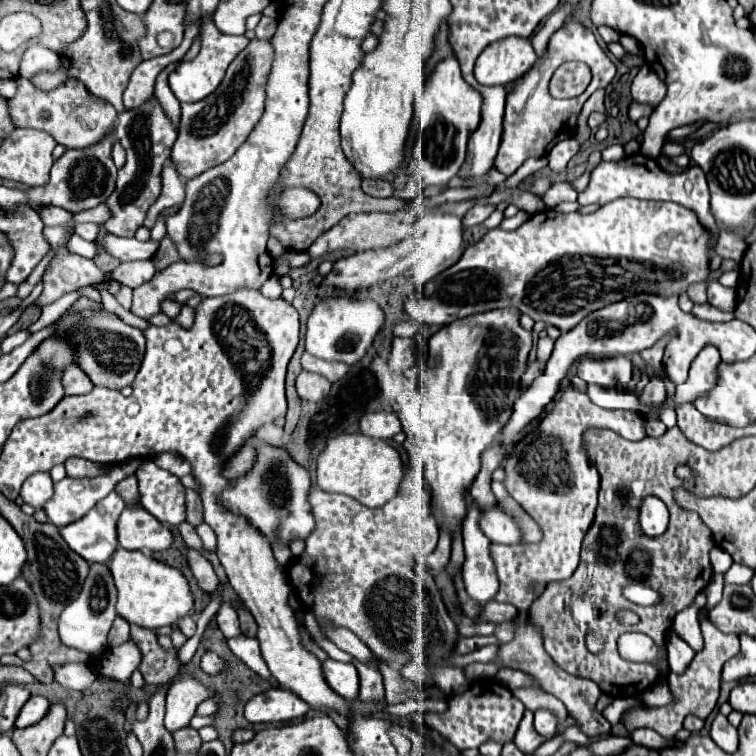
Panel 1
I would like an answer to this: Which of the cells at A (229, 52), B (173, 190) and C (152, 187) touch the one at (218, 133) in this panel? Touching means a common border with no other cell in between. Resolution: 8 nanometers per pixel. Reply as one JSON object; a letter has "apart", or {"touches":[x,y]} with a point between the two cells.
{"A":{"touches":[220,81]},"B":{"touches":[176,170]},"C":{"touches":[174,142]}}

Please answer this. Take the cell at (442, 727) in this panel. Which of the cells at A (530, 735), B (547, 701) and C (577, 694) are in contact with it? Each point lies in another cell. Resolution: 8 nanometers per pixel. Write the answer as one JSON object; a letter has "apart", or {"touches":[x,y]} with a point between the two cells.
{"A":{"touches":[519,724]},"B":{"touches":[519,699]},"C":{"touches":[482,677]}}

